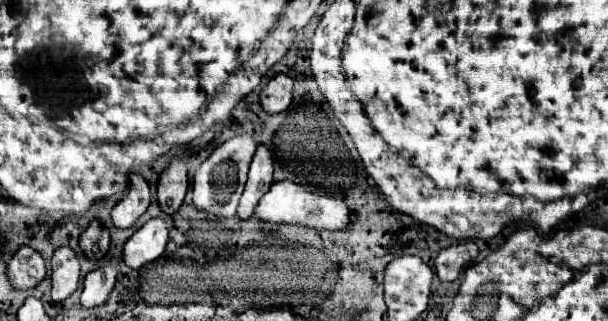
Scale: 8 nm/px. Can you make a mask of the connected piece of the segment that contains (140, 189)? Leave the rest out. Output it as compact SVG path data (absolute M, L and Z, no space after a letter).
M130 173L130 187L128 195L118 201L112 209L112 221L116 227L126 229L130 227L150 205L150 187L146 179L138 173Z

